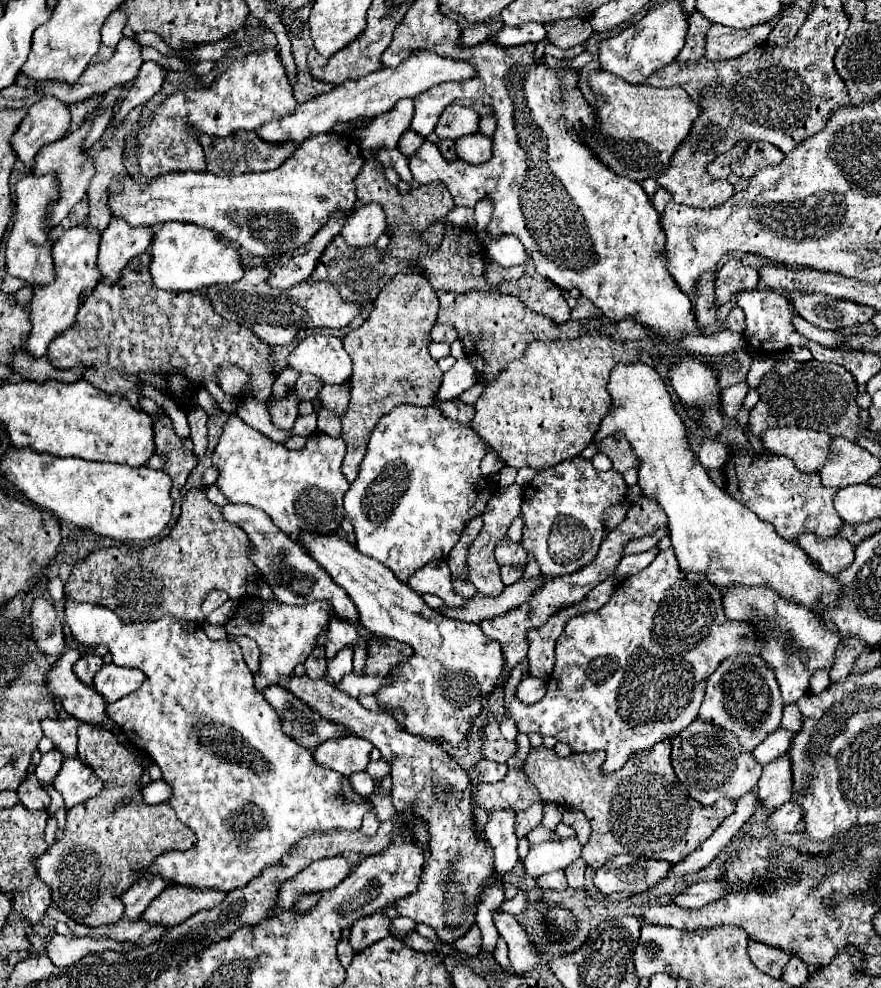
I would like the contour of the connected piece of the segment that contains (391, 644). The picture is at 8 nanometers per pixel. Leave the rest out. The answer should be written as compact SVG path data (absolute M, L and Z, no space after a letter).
M394 639L384 641L368 641L368 659L362 669L364 675L380 675L384 677L388 669L412 657L412 647Z

